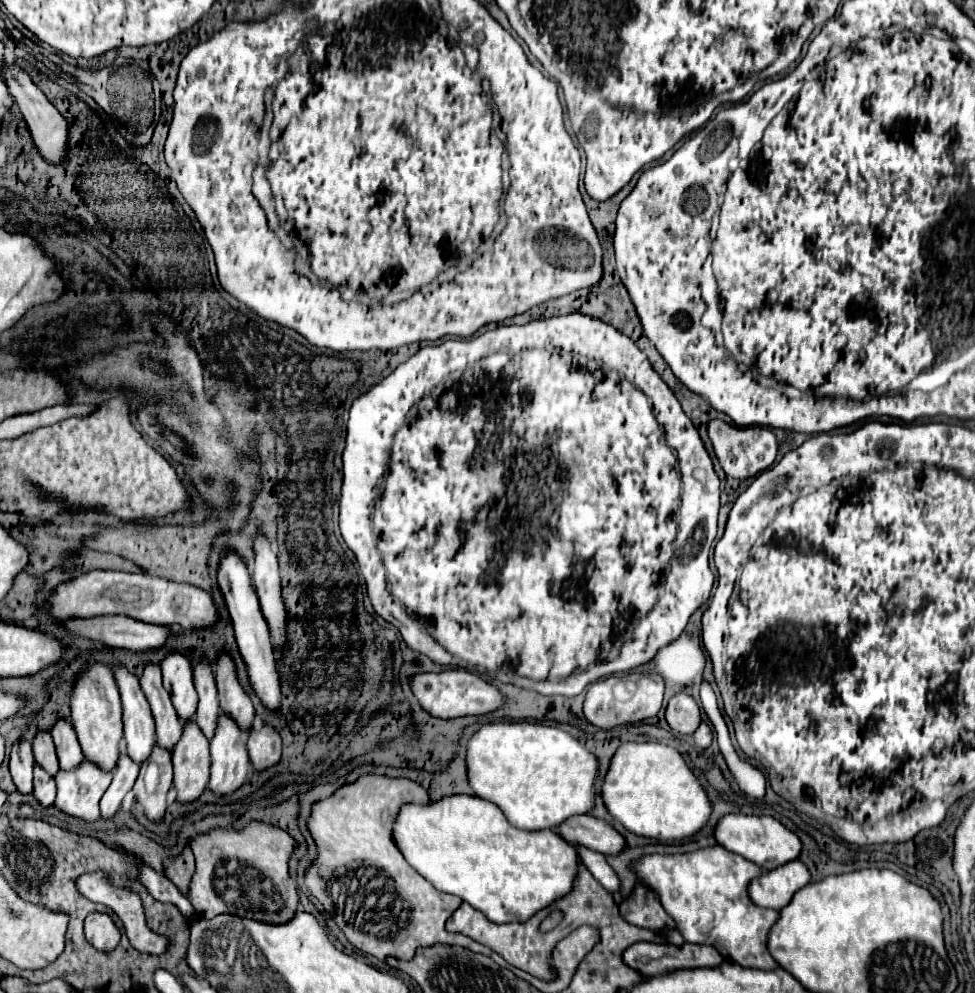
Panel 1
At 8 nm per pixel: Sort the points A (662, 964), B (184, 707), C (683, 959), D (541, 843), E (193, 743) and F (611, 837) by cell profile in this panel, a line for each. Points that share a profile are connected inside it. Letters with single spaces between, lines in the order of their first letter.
A C
B
D
E
F

